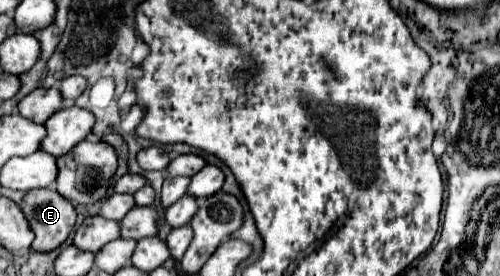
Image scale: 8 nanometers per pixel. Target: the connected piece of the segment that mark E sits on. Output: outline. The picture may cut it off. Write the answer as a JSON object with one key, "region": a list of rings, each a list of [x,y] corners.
{"region":[[[32,189],[24,195],[22,213],[34,231],[32,251],[52,251],[66,241],[74,223],[76,211],[68,199],[56,189]]]}

